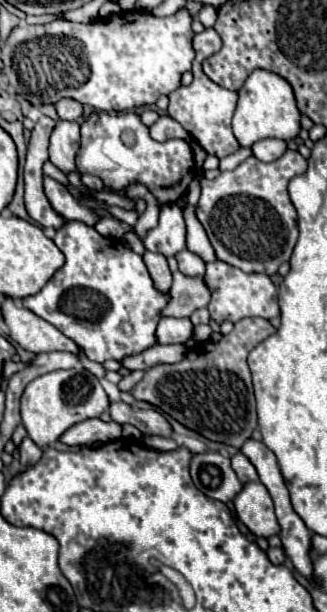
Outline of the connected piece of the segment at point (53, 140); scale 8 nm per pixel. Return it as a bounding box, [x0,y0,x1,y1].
[50,120,80,174]

